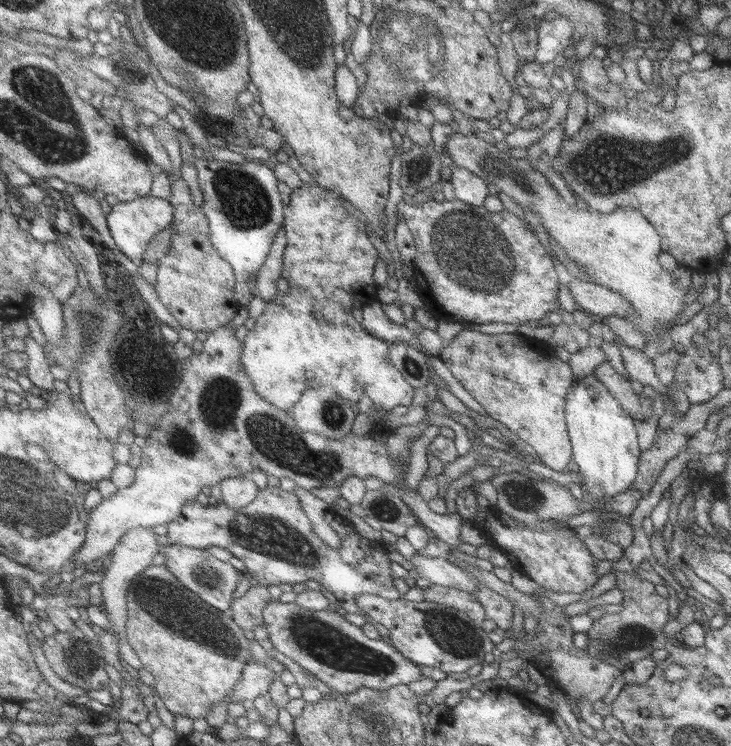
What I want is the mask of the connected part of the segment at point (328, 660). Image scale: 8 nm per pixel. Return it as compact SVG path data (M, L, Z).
M273 599L265 608L264 614L265 627L268 629L275 648L339 694L353 694L362 688L384 691L392 686L409 685L416 680L423 679L420 667L416 666L416 663L405 658L400 652L396 652L393 646L388 646L381 639L366 638L360 627L349 622L345 615L340 615L335 609L308 610L300 606L297 601L284 603Z

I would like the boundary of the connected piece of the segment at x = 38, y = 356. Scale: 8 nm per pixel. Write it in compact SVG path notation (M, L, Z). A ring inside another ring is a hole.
M29 334L23 338L25 341L25 352L29 355L27 362L27 375L33 384L47 392L56 390L56 378L52 374L52 365L46 358L46 350L36 342Z

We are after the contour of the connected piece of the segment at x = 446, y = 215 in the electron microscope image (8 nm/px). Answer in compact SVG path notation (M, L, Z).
M428 200L421 204L406 204L400 202L398 204L398 218L402 218L408 228L414 241L416 242L416 257L413 259L412 268L414 271L415 280L415 292L420 296L420 299L424 302L427 307L427 312L432 315L436 321L447 320L454 323L463 322L470 324L488 324L488 323L502 323L502 324L536 324L543 317L546 317L548 312L558 312L557 296L559 295L559 280L554 269L554 264L550 255L546 253L544 246L540 244L539 239L536 237L535 232L531 232L530 226L527 225L525 220L520 220L518 216L512 214L508 210L504 209L498 214L492 214L488 212L483 206L474 207L458 200L452 200L451 202L436 202L435 200Z

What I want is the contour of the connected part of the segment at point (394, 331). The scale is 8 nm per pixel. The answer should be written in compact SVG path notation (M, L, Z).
M375 301L365 304L362 314L362 328L368 334L380 338L384 342L399 342L410 343L410 345L420 349L418 340L411 330L389 320L381 308L382 304Z

